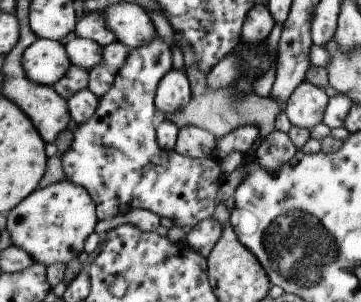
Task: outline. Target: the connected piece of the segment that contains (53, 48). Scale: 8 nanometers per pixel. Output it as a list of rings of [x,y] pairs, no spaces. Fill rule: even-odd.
[[[36,39],[21,56],[21,67],[29,81],[51,87],[70,66],[63,44],[50,39]]]

